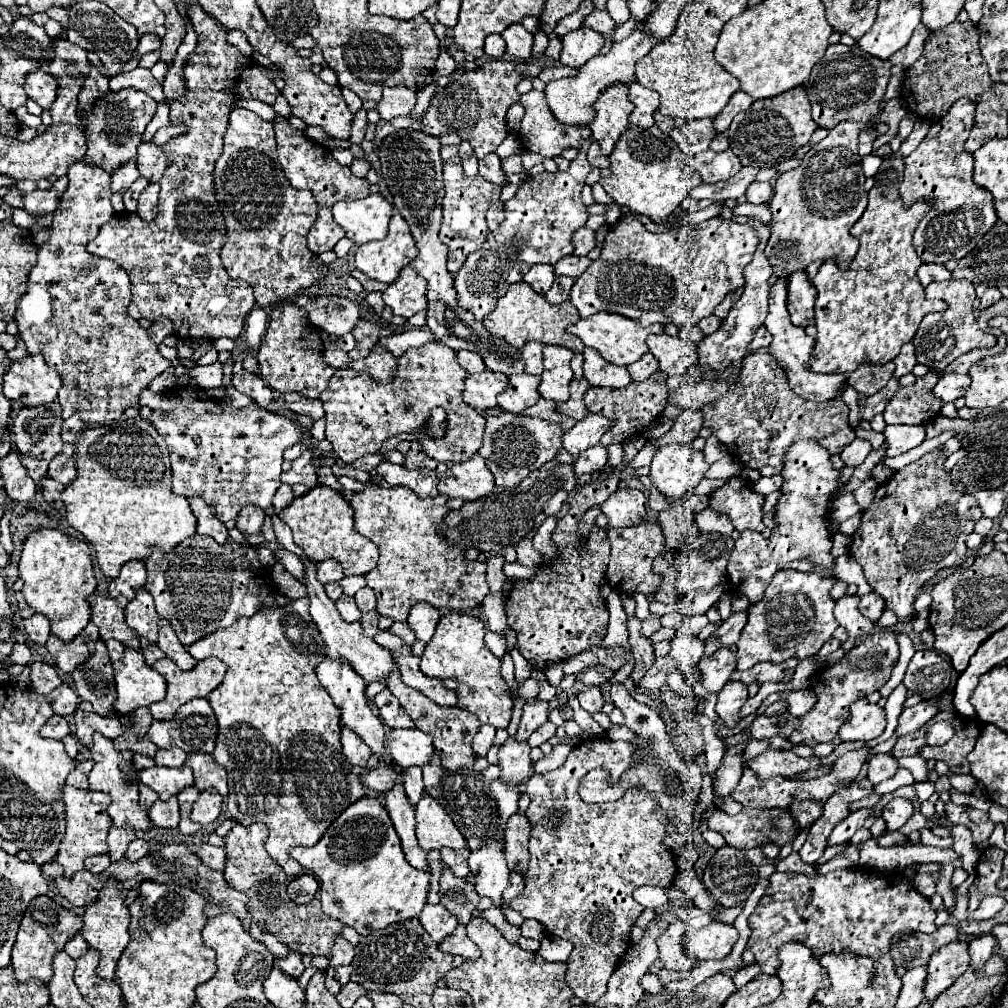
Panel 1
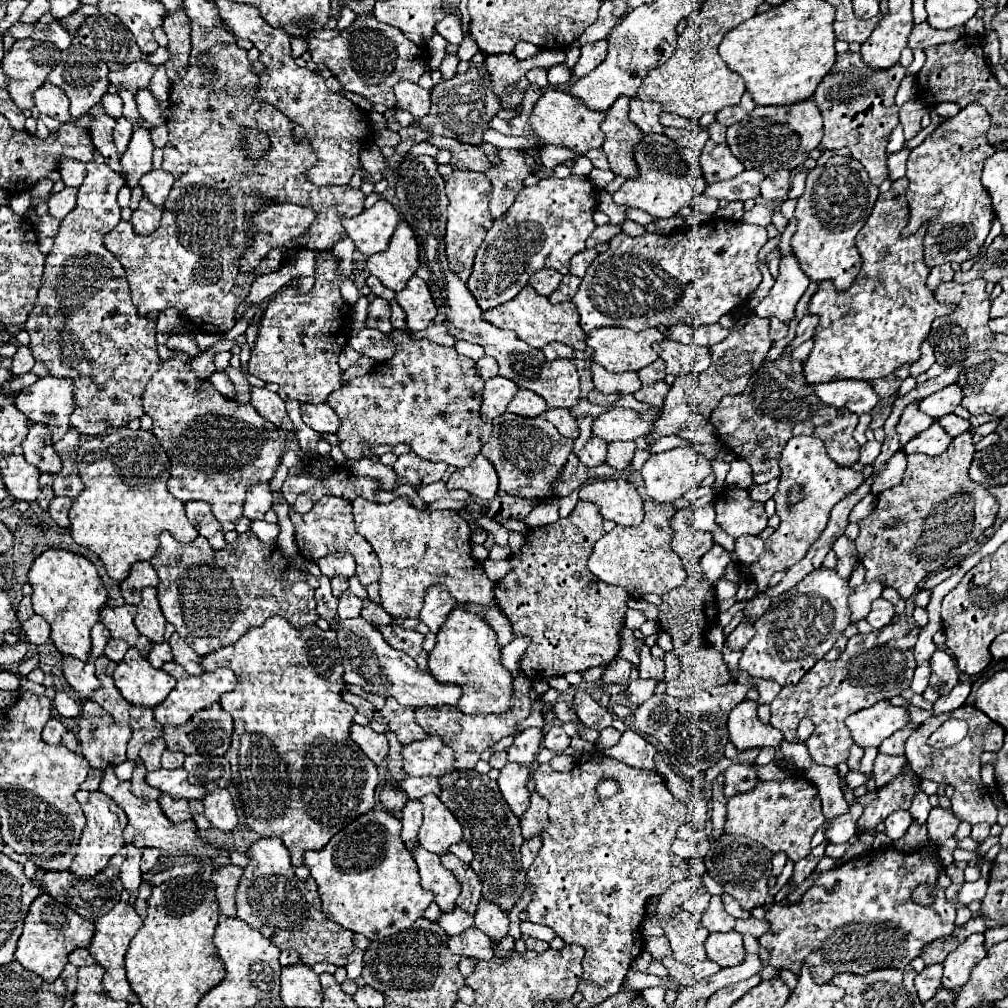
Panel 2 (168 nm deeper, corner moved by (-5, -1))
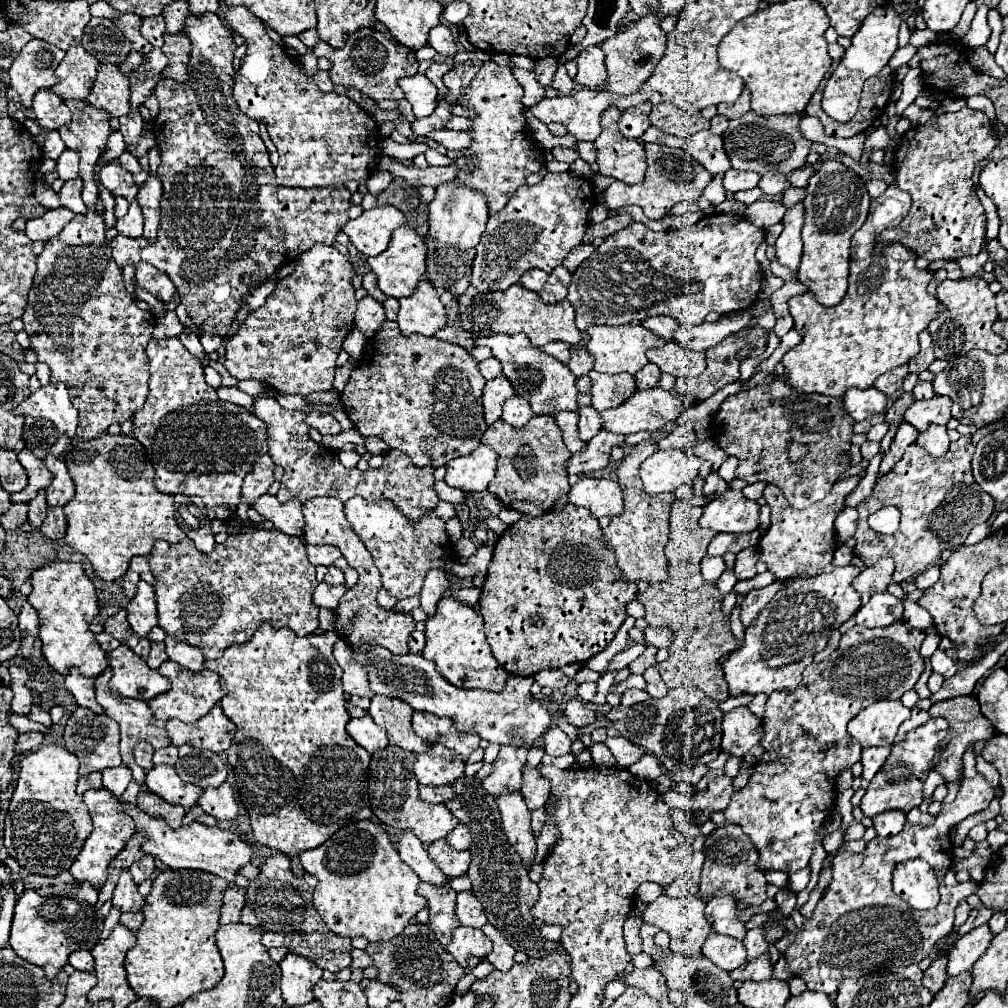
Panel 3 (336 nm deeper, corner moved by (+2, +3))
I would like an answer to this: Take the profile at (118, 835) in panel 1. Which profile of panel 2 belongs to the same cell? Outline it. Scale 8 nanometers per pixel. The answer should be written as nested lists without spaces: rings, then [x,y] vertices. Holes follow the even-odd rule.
[[[128,844],[128,858],[122,864],[120,870],[120,880],[124,884],[124,890],[128,890],[132,896],[138,896],[138,886],[142,884],[142,872],[140,872],[140,848]]]

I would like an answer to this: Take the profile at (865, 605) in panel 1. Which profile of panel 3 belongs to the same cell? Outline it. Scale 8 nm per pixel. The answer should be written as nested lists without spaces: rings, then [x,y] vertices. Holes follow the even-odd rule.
[[[877,592],[869,598],[865,606],[861,606],[855,614],[855,622],[867,628],[889,626],[903,616],[903,602],[889,592]]]

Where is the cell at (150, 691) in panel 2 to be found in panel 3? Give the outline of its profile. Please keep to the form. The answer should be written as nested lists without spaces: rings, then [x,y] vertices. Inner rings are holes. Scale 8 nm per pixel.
[[[121,644],[109,654],[109,666],[113,676],[109,688],[121,696],[151,700],[169,690],[171,682],[157,670],[149,668],[141,656],[137,656],[129,646]]]

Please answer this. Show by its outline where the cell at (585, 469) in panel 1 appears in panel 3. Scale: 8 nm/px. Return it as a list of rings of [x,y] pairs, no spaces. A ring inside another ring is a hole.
[[[585,406],[585,408],[579,408],[579,438],[581,442],[589,444],[593,436],[599,434],[601,430],[601,416],[595,408],[591,406]]]

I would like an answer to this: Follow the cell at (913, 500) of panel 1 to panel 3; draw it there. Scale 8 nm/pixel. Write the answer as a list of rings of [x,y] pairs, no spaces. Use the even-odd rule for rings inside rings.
[[[961,436],[957,442],[951,442],[947,454],[941,458],[925,454],[921,446],[909,446],[893,470],[877,480],[871,496],[857,506],[859,520],[855,532],[857,546],[853,548],[855,556],[859,556],[865,566],[873,566],[879,558],[893,558],[893,582],[901,584],[935,564],[945,550],[965,544],[969,530],[987,522],[995,508],[993,498],[989,498],[989,494],[985,494],[985,490],[981,490],[973,480],[973,452],[975,446],[971,444],[971,436]],[[885,506],[897,506],[901,510],[901,526],[891,536],[877,534],[867,524],[867,518]]]

